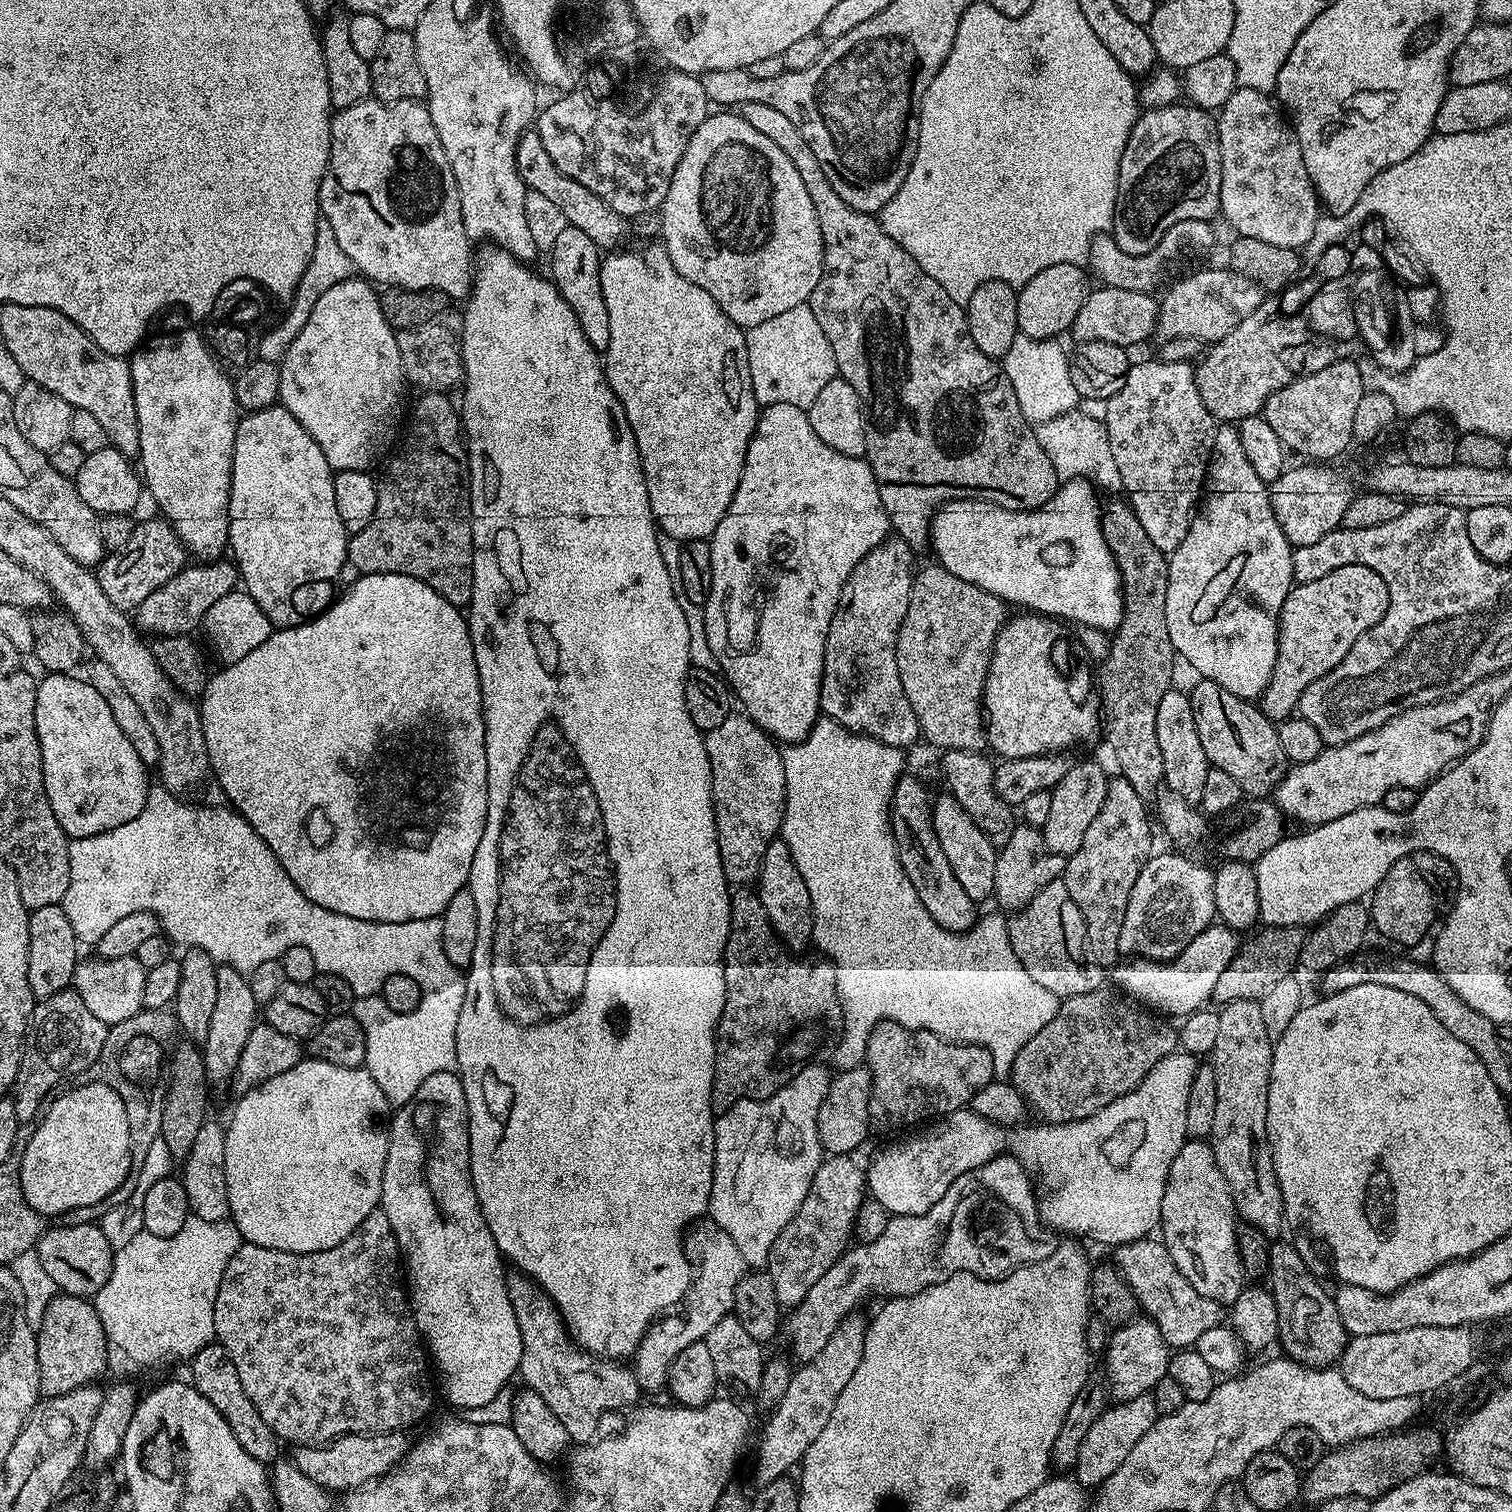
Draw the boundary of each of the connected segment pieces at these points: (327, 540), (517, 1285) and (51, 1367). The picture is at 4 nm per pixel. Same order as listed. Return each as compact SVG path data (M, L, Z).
M273 406L247 413L237 423L234 454L232 455L232 485L230 494L226 497L226 542L230 547L230 556L236 565L239 579L242 581L243 591L247 592L250 598L261 607L273 626L280 624L280 608L288 608L292 604L293 614L300 616L296 618L312 618L333 603L334 596L328 580L335 581L339 577L342 566L348 560L348 541L350 539L350 533L342 526L342 518L338 518L338 502L334 502L333 475L334 470L326 462L326 454L322 454L318 442L314 442L314 438L310 438L310 434L300 425L298 418L294 418L294 414L290 414L283 406Z
M523 1274L509 1275L507 1277L508 1293L510 1294L510 1306L514 1306L514 1318L518 1318L518 1330L522 1330L522 1358L520 1359L519 1375L524 1376L524 1384L532 1388L558 1414L558 1422L566 1426L566 1434L569 1441L577 1445L590 1444L597 1439L596 1427L600 1424L600 1415L603 1412L612 1412L615 1408L628 1408L631 1404L639 1405L642 1393L636 1375L627 1363L617 1362L612 1358L601 1358L585 1352L577 1346L572 1337L568 1335L568 1329L560 1309L556 1303L541 1290L535 1280L528 1279Z
M56 1294L56 1297L44 1308L44 1317L35 1329L36 1349L38 1350L38 1378L40 1391L45 1397L70 1394L70 1390L87 1388L104 1372L108 1364L110 1345L108 1335L102 1324L102 1318L96 1313L95 1303L83 1296L65 1296Z

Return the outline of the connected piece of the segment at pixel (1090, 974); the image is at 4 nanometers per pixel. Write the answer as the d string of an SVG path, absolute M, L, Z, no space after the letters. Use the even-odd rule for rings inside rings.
M1063 879L1042 886L1027 906L1013 916L1016 917L1008 920L1010 946L1034 982L1046 986L1050 994L1061 998L1090 994L1105 987L1105 969L1088 956L1084 944L1084 919L1078 906L1074 906L1074 898L1070 898L1070 890L1066 890Z

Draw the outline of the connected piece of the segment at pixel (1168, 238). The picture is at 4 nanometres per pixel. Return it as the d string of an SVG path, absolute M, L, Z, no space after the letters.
M1187 220L1178 222L1178 226L1170 226L1158 242L1158 246L1152 252L1147 252L1145 256L1135 256L1126 254L1118 246L1118 242L1110 234L1101 234L1094 238L1088 255L1087 267L1091 275L1096 276L1101 285L1117 288L1118 290L1134 290L1135 292L1151 293L1152 288L1160 284L1160 279L1164 276L1164 271L1168 268L1168 263L1175 258L1179 252L1204 252L1207 248L1212 248L1216 244L1216 236L1212 233L1213 225L1206 220Z

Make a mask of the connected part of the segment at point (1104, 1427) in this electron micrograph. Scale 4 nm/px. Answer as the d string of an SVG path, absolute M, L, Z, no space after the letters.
M1152 1394L1113 1403L1102 1414L1102 1418L1098 1418L1098 1422L1094 1422L1094 1426L1090 1426L1090 1431L1086 1434L1082 1447L1078 1449L1074 1479L1088 1490L1104 1484L1106 1478L1110 1478L1110 1474L1114 1474L1114 1470L1118 1470L1118 1466L1122 1466L1126 1454L1130 1454L1130 1450L1134 1450L1134 1445L1142 1439L1142 1434L1146 1434L1146 1430L1150 1430L1150 1426L1154 1426L1156 1417L1155 1398Z

